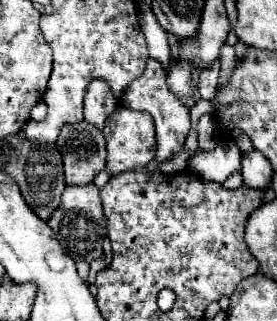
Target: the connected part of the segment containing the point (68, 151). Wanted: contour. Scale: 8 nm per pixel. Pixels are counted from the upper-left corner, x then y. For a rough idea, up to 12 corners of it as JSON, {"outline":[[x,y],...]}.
{"outline":[[87,121],[57,145],[67,185],[89,185],[105,169],[103,133]]}

